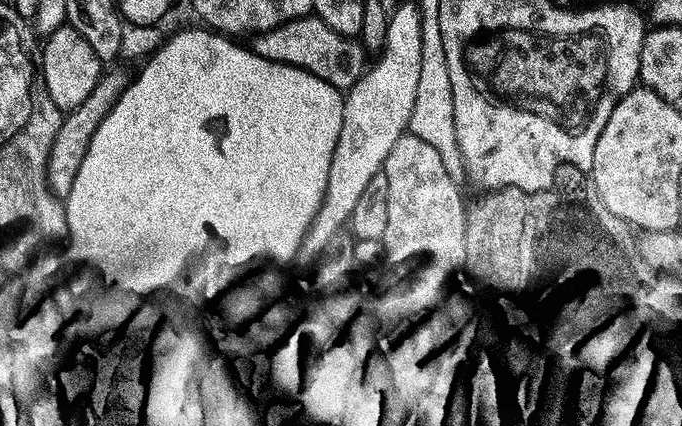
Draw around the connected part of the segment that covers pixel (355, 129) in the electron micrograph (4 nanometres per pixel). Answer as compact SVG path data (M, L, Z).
M415 3L400 4L396 9L391 9L386 42L373 60L376 61L373 64L371 61L370 67L360 77L359 82L343 93L342 130L338 134L338 146L334 146L334 158L330 162L330 178L326 180L326 194L322 198L322 206L304 236L305 253L319 254L326 242L347 225L370 178L384 171L384 163L386 158L390 158L390 150L394 150L394 142L398 142L398 138L409 131L408 120L414 114L414 98L418 98L418 77L422 71L422 18Z

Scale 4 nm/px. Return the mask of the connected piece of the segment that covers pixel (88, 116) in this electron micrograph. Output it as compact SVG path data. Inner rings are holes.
M105 71L101 75L100 81L94 86L94 90L90 90L86 102L71 109L61 119L58 134L54 134L54 146L50 146L50 158L48 159L48 189L56 196L66 198L70 194L70 186L74 184L78 166L82 164L82 158L86 156L94 130L98 130L104 115L111 110L114 101L124 93L124 87L128 84L129 79L129 73Z

